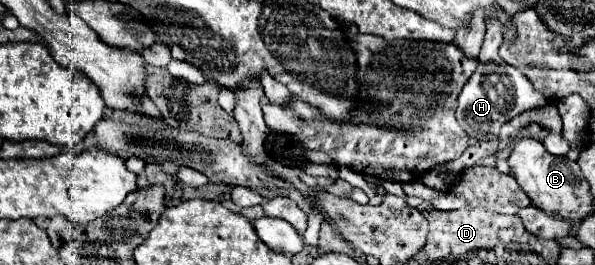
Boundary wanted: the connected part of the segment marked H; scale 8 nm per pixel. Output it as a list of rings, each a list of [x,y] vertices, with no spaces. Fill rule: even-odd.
[[[496,21],[486,23],[486,37],[484,37],[482,51],[478,55],[478,67],[458,97],[456,121],[466,131],[468,137],[474,137],[478,141],[498,139],[500,127],[504,123],[508,123],[512,117],[516,117],[524,111],[530,111],[530,109],[546,107],[552,103],[548,97],[544,97],[540,91],[534,89],[534,85],[528,81],[528,77],[524,77],[524,73],[520,73],[516,67],[504,63],[498,57],[498,47],[502,43],[500,33],[502,33],[502,29],[500,29],[500,25],[496,25]],[[508,83],[516,83],[516,85],[508,85]],[[510,87],[514,89],[512,93],[508,91]]]

